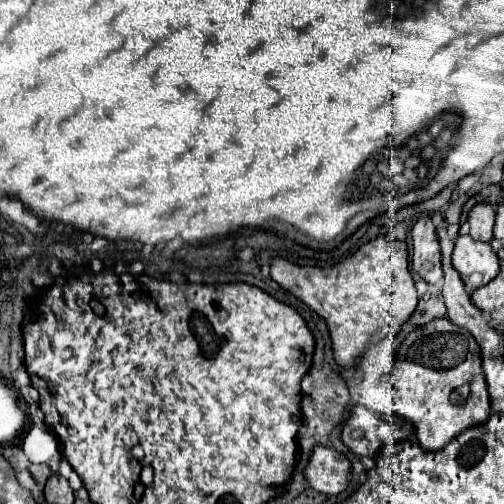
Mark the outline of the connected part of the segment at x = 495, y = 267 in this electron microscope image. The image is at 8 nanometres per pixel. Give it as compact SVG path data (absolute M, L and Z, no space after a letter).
M470 235L456 239L452 265L462 275L464 285L470 289L488 285L500 273L500 261L490 243L474 241Z

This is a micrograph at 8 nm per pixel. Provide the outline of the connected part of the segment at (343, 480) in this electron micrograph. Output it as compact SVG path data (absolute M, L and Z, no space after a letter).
M322 445L314 449L306 467L306 479L312 489L324 495L340 495L348 487L348 475L350 461L342 453Z

